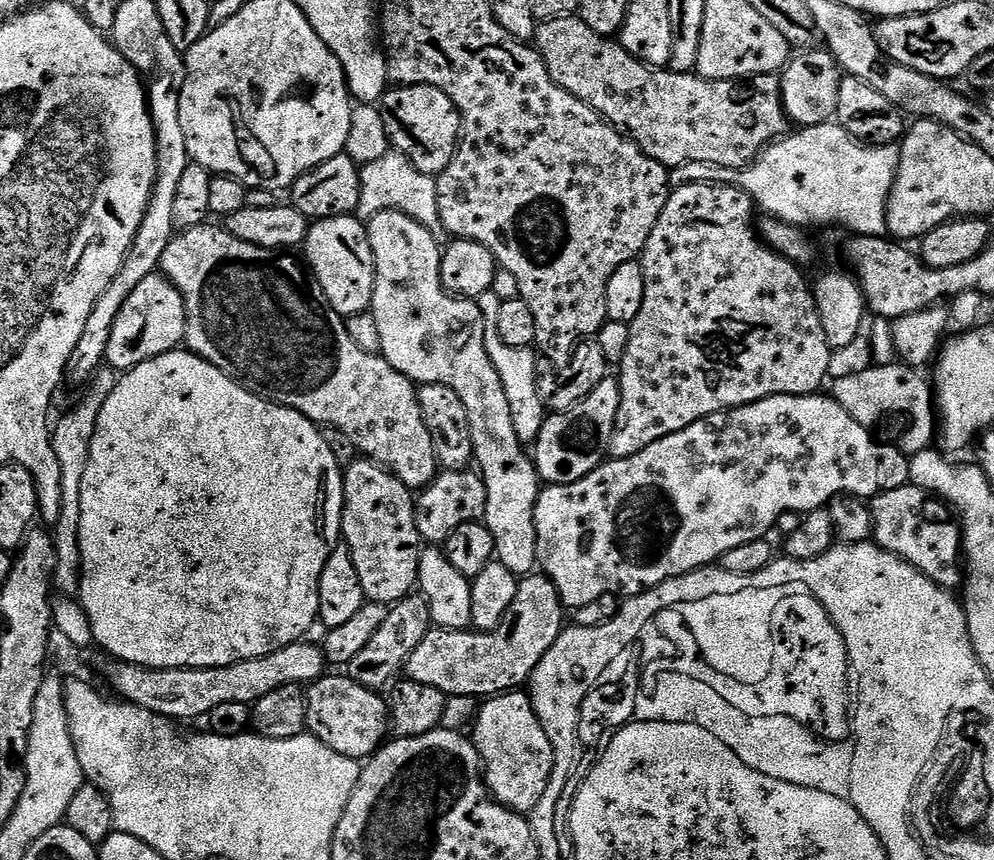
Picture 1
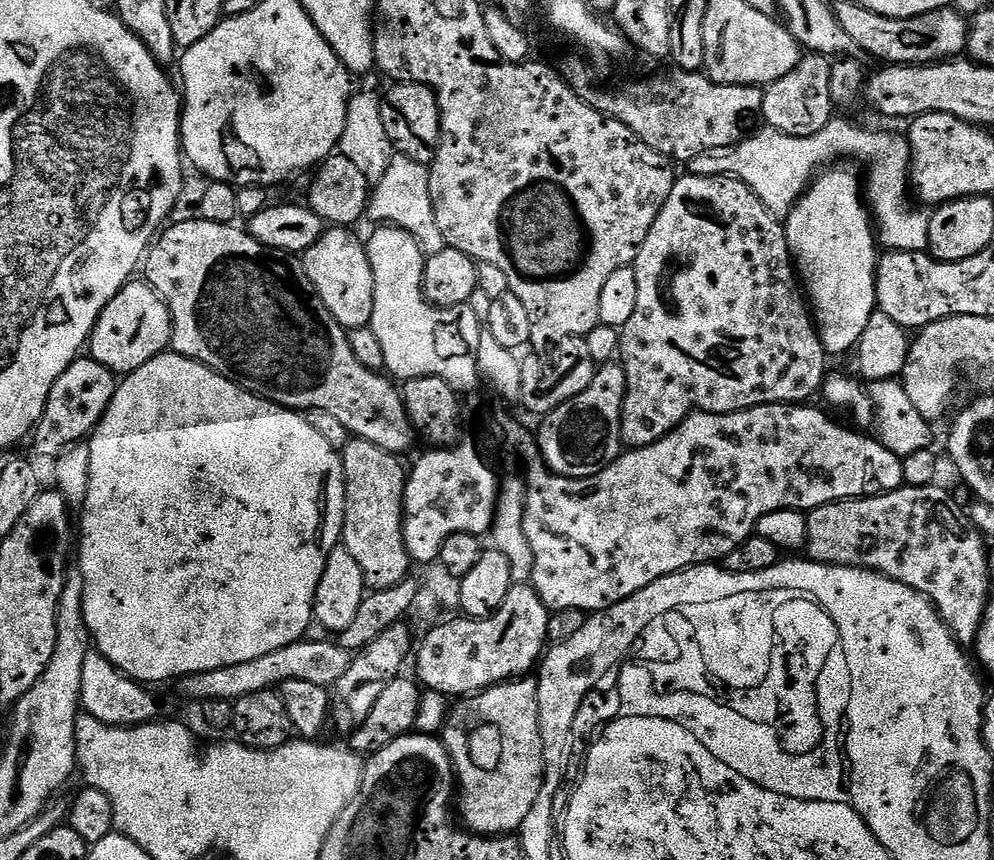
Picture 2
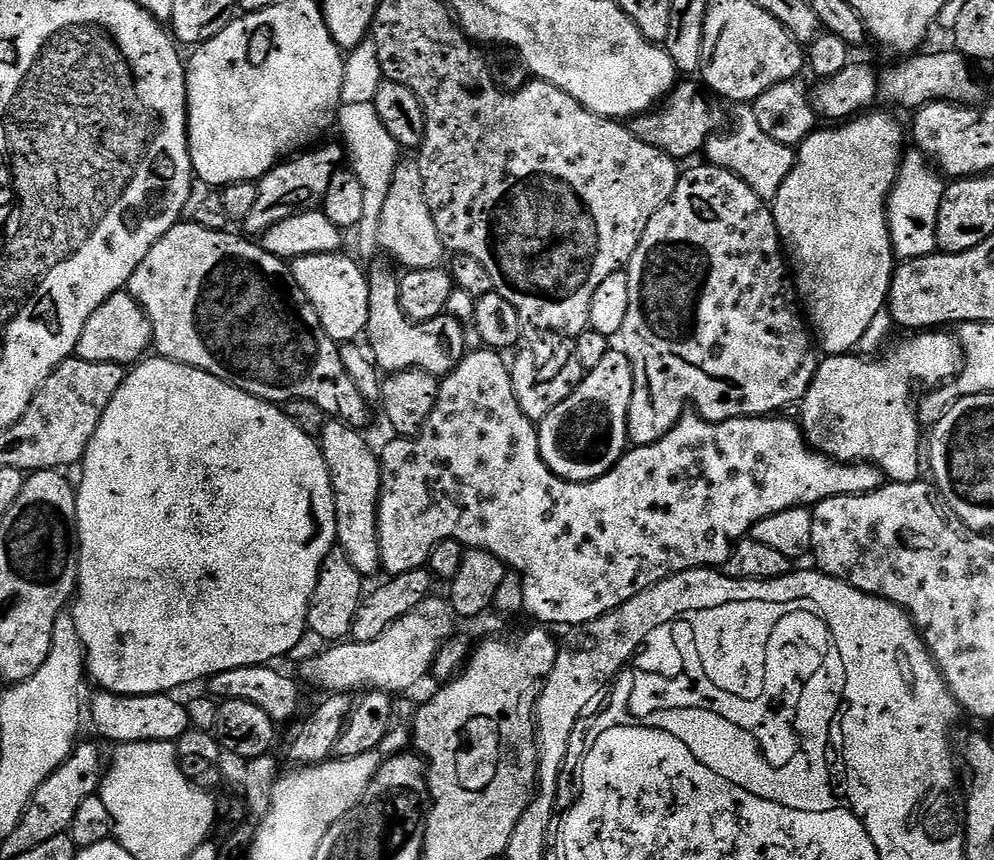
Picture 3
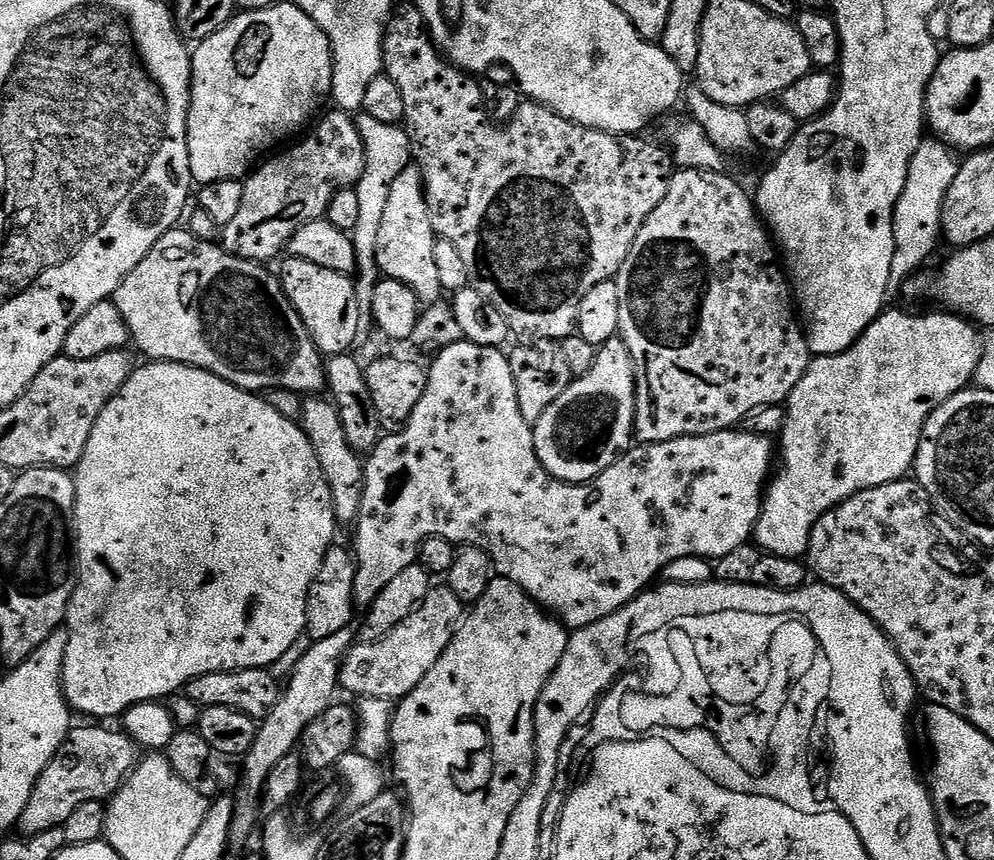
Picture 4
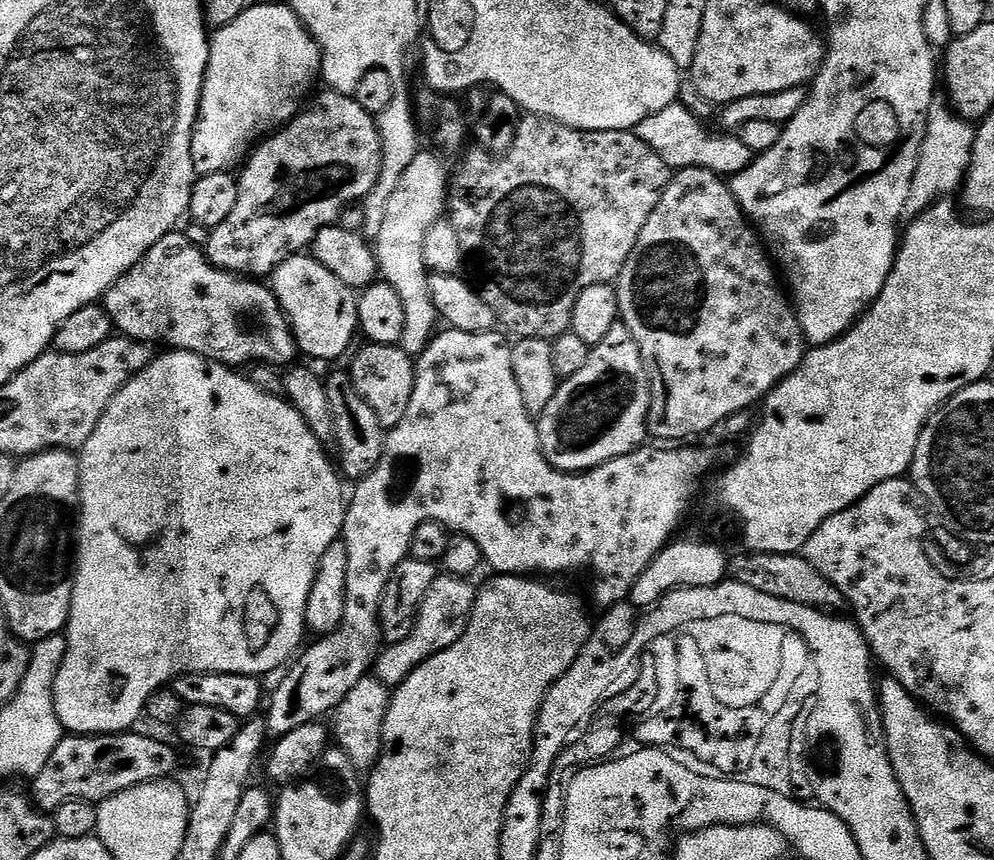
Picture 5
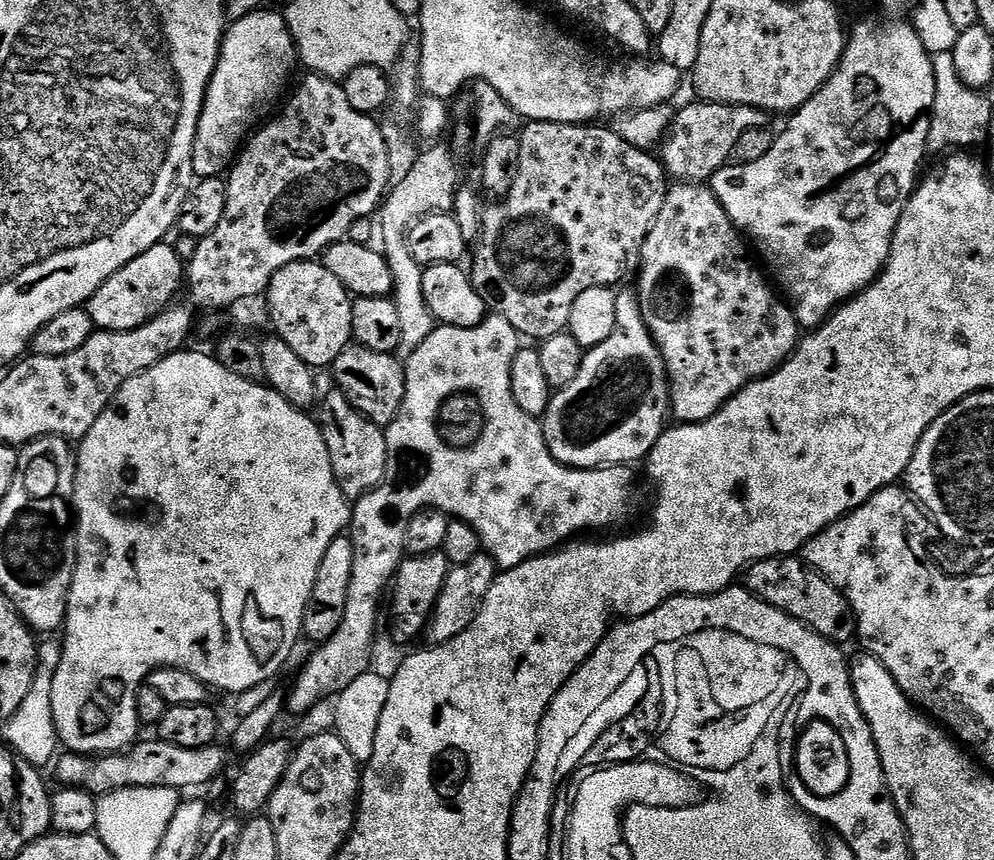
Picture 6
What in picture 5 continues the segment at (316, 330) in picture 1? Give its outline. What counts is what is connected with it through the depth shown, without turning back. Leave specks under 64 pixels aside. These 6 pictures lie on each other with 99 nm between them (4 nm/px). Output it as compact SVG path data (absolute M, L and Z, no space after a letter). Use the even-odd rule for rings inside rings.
M183 234L163 236L126 275L118 278L116 285L104 296L102 307L111 318L113 325L130 340L138 340L149 346L168 344L164 346L177 352L193 352L206 357L207 360L216 360L219 364L226 364L233 370L239 369L241 367L239 364L248 364L247 366L281 366L280 364L284 364L283 366L288 366L295 361L292 359L298 356L296 334L292 331L292 326L288 323L288 318L280 308L278 298L273 294L271 287L259 279L236 276L233 272L225 272L223 268L215 268L209 262L205 249L196 248Z

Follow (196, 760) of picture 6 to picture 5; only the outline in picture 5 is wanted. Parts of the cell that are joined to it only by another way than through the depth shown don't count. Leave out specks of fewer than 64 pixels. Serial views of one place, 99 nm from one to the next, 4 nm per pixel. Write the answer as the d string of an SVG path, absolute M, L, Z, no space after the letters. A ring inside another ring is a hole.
M140 730L115 732L109 736L74 736L65 735L58 742L54 754L50 754L50 762L42 766L42 770L31 781L30 799L41 812L55 814L58 806L71 800L99 802L108 800L122 790L130 790L139 784L152 784L156 780L167 780L176 768L176 752L164 740L155 740L152 736L143 736Z

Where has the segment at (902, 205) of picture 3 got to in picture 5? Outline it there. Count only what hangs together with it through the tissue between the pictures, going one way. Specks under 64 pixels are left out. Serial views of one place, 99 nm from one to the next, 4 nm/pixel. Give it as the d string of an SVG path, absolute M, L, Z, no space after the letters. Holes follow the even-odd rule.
M937 94L932 99L930 114L926 122L926 138L922 138L922 150L918 154L918 166L914 170L914 182L910 182L910 194L906 197L904 215L908 218L921 216L937 200L959 193L964 175L972 161L972 147L976 128L952 111L947 95Z

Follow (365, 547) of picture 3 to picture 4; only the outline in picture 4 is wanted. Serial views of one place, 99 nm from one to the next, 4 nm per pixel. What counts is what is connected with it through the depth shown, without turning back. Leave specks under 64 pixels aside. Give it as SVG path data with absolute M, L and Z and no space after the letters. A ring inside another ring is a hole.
M312 394L305 399L299 423L310 446L314 446L314 454L318 454L318 466L322 466L322 474L330 486L330 498L334 502L337 525L355 525L356 515L360 512L360 499L364 493L365 461L361 453L353 450L350 442L346 442L346 430L342 430L340 411L331 399L320 394Z

